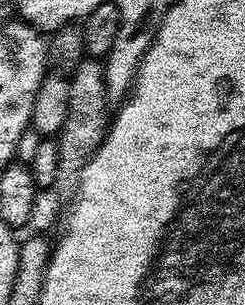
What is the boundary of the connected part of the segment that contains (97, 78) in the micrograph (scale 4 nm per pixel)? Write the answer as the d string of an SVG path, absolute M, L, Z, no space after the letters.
M85 57L68 78L68 92L66 120L63 128L55 137L59 149L58 168L55 181L51 188L52 194L67 207L77 197L78 187L82 183L83 169L91 157L102 145L109 128L108 95L106 93L105 68L100 60Z

